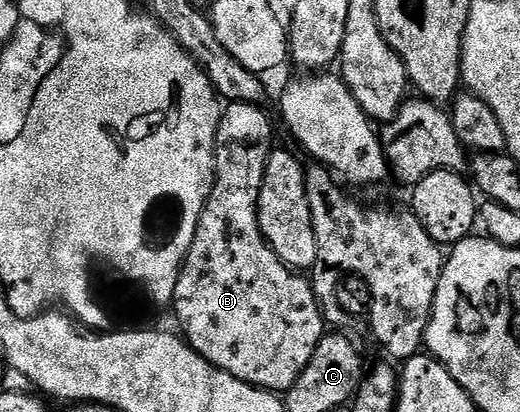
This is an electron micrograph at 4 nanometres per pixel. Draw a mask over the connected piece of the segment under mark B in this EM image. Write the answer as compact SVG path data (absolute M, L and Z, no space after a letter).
M244 101L230 102L224 108L223 118L219 120L217 127L217 139L215 140L215 185L211 189L209 199L203 209L198 210L199 222L196 220L193 225L193 232L190 234L189 242L191 246L187 249L187 258L183 261L183 269L178 270L175 279L175 300L173 310L175 317L183 324L182 336L192 349L204 357L211 365L216 365L219 369L224 369L229 375L241 379L250 385L256 385L258 389L269 389L276 395L286 394L288 389L297 383L301 371L309 367L309 359L313 359L313 351L317 351L317 343L325 335L323 329L323 313L321 302L316 299L315 292L310 280L306 276L300 275L291 266L286 265L271 249L269 242L263 237L263 232L259 226L259 192L263 186L263 176L267 170L267 160L271 158L273 144L271 145L271 121L267 118L267 113L263 110L262 104L250 105Z

